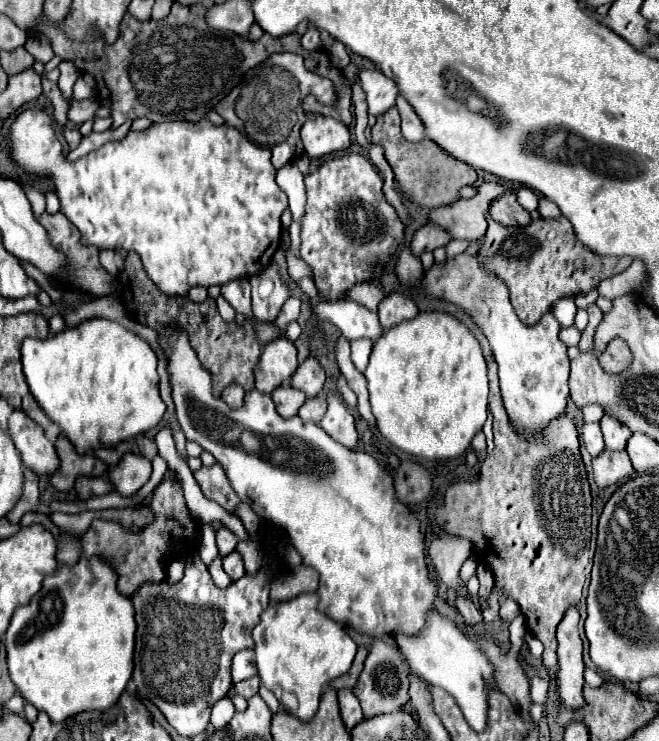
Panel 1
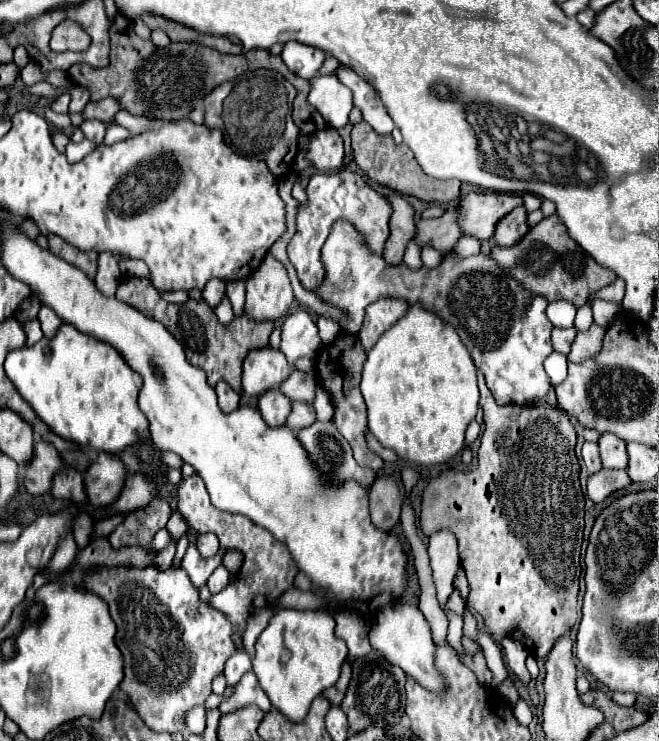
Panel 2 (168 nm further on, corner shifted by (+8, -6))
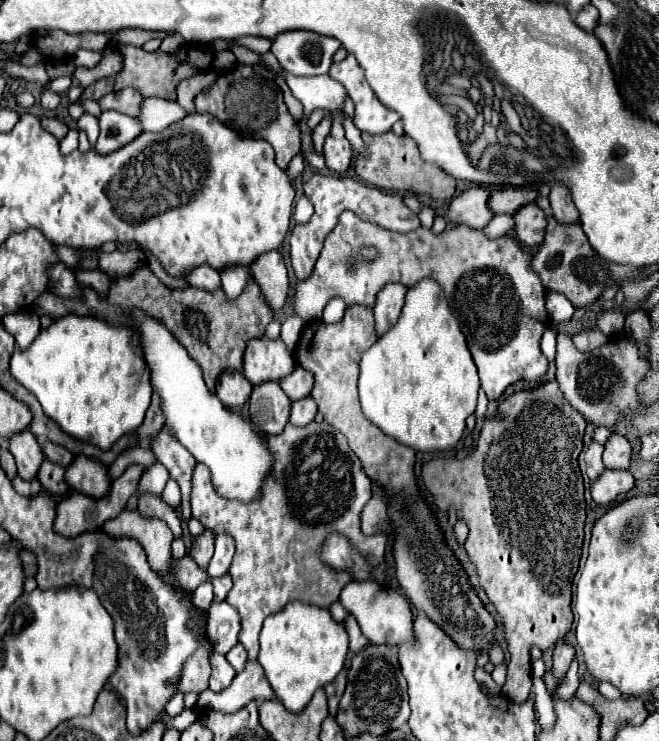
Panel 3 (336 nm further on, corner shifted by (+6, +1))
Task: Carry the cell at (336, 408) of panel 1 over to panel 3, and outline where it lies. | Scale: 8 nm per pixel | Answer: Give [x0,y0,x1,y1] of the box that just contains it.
[190,421,388,659]

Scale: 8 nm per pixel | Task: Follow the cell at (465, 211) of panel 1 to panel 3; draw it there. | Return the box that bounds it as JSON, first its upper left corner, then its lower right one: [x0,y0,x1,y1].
[488,187,538,215]

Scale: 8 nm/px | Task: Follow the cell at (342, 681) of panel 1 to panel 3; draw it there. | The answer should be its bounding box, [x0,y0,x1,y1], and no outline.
[324,673,348,715]

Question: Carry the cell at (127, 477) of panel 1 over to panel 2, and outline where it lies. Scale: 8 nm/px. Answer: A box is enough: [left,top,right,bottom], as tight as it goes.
[84,452,128,508]

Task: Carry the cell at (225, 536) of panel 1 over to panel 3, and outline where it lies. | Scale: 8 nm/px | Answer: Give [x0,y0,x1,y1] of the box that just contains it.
[190,529,214,569]

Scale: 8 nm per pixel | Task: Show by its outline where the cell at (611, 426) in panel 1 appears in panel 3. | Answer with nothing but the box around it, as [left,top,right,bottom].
[604,433,632,469]

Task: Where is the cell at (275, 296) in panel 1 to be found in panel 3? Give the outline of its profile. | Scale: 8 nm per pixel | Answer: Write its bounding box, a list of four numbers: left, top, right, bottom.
[252,251,290,311]

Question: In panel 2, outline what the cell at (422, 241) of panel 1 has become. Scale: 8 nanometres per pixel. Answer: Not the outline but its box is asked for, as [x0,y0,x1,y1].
[416,208,464,252]

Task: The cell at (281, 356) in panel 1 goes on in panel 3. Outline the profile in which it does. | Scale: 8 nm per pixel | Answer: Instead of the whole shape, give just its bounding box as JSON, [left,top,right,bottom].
[244,339,294,385]

